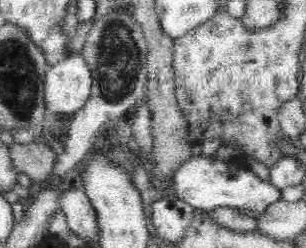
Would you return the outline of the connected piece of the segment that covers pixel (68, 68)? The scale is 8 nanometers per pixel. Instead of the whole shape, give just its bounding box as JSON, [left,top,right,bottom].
[45,52,92,119]

